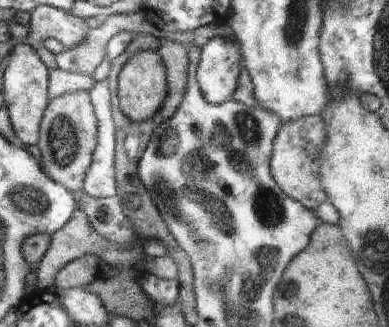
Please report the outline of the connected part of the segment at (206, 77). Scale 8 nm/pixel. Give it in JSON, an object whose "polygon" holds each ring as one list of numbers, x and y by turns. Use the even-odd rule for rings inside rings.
{"polygon":[[212,37,201,47,195,72,203,97,212,104,227,101,236,90,241,68,239,46,223,37]]}

